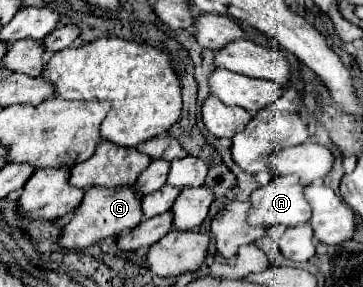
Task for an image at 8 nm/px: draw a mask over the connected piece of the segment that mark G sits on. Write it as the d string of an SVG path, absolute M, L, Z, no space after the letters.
M94 186L84 192L84 198L80 206L74 210L72 220L62 228L58 236L58 246L68 250L84 250L108 236L118 236L124 230L132 230L142 220L142 208L140 208L142 196L136 194L134 186L122 186L122 188L102 188Z

